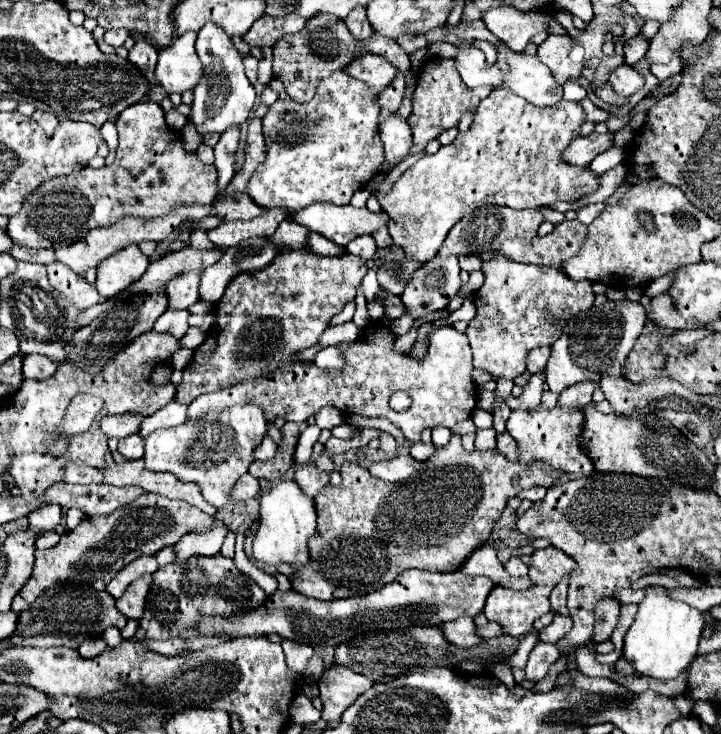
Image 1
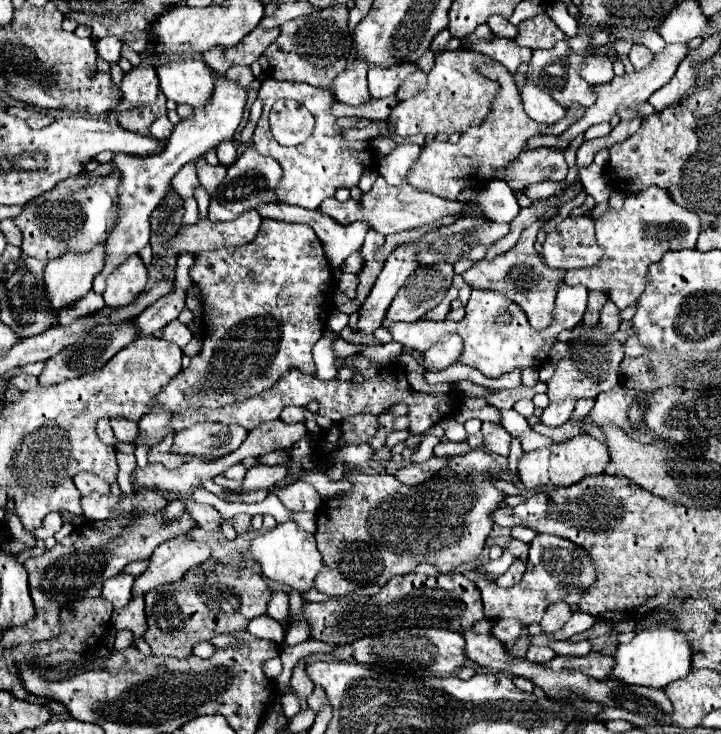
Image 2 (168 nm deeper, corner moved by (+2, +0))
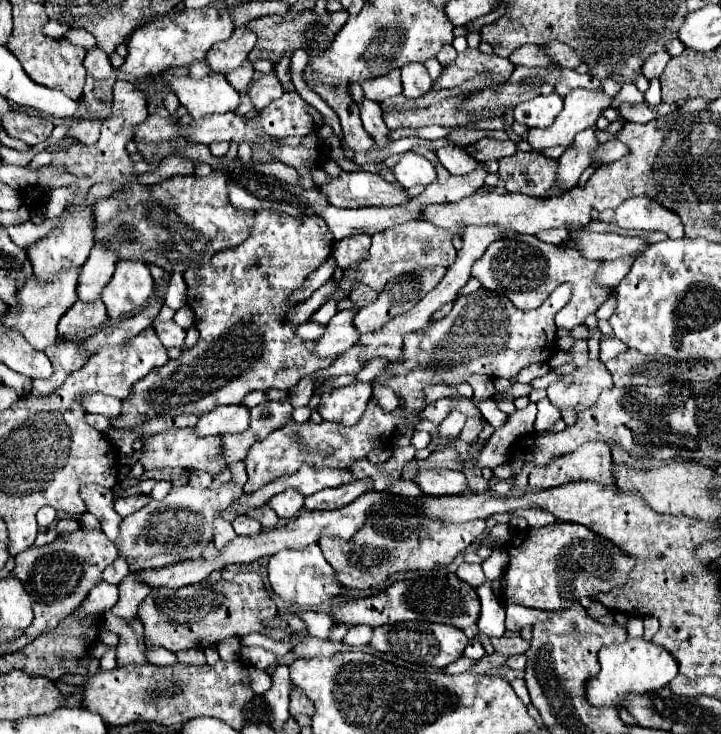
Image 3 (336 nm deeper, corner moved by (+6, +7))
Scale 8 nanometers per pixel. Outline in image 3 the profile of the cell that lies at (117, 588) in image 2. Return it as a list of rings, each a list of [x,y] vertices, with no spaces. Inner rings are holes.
[[[100,581],[90,593],[88,597],[82,601],[80,609],[78,609],[78,619],[86,617],[86,615],[102,615],[104,611],[112,609],[118,601],[118,587]]]

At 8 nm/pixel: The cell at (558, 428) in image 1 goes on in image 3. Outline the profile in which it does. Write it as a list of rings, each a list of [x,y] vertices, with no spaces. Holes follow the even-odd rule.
[[[590,441],[578,447],[574,453],[556,457],[544,469],[532,471],[530,491],[544,491],[572,481],[594,481],[600,485],[616,485],[610,445],[602,441]]]

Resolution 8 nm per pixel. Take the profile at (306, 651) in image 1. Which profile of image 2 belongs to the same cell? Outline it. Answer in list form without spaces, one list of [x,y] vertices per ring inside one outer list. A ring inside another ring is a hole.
[[[298,660],[298,664],[294,666],[292,670],[292,680],[290,680],[296,696],[310,696],[312,694],[312,680],[308,680],[308,674],[306,674],[306,662],[304,660]]]

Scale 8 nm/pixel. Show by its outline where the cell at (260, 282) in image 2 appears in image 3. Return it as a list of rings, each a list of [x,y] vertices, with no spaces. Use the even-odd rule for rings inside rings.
[[[270,209],[258,211],[258,213],[256,213],[256,223],[254,223],[254,227],[252,227],[252,233],[250,233],[250,237],[248,237],[242,245],[232,247],[232,249],[224,249],[224,251],[216,253],[208,265],[204,265],[204,267],[200,267],[200,269],[196,269],[196,271],[188,269],[188,271],[184,273],[184,281],[186,281],[186,285],[188,285],[188,305],[190,305],[190,309],[192,309],[194,315],[196,315],[194,325],[196,325],[196,329],[198,329],[198,333],[200,333],[198,343],[196,343],[192,349],[182,349],[182,353],[180,353],[178,359],[170,359],[168,365],[164,365],[164,367],[160,367],[160,369],[152,369],[152,373],[148,373],[148,377],[140,379],[138,385],[132,385],[132,393],[122,401],[122,413],[120,413],[120,417],[118,417],[116,421],[110,421],[110,425],[112,425],[112,427],[132,429],[132,427],[136,427],[136,425],[148,421],[148,417],[152,419],[152,417],[176,417],[176,415],[202,415],[202,413],[206,413],[206,411],[210,411],[210,409],[214,409],[214,407],[218,407],[218,405],[232,405],[232,403],[238,405],[238,403],[242,403],[242,399],[244,399],[246,393],[256,391],[256,389],[266,391],[266,389],[270,389],[270,387],[276,387],[276,389],[282,389],[282,391],[284,391],[284,343],[288,343],[288,345],[290,345],[288,349],[292,349],[292,351],[288,351],[288,357],[290,357],[290,353],[292,353],[292,369],[294,369],[294,365],[296,365],[296,367],[304,367],[304,365],[308,363],[308,359],[312,357],[310,351],[304,347],[304,341],[298,339],[298,337],[294,335],[296,327],[292,327],[292,325],[288,325],[288,323],[284,321],[284,313],[292,307],[286,299],[288,299],[290,291],[298,289],[298,287],[304,283],[304,279],[306,279],[312,271],[316,271],[316,269],[330,257],[330,253],[332,253],[332,243],[334,243],[334,241],[332,241],[332,237],[328,237],[328,227],[324,225],[324,219],[318,217],[318,215],[312,215],[312,217],[306,217],[306,219],[296,219],[296,217],[288,217],[288,215],[284,215],[284,213],[276,213],[276,211],[270,211]]]

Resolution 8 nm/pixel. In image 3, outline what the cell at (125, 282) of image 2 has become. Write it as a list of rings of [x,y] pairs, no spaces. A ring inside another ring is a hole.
[[[118,261],[112,281],[102,293],[108,317],[114,321],[144,305],[154,291],[148,265],[140,261]]]

